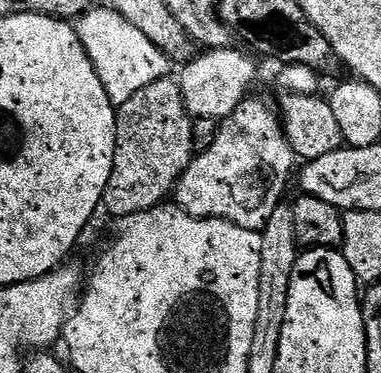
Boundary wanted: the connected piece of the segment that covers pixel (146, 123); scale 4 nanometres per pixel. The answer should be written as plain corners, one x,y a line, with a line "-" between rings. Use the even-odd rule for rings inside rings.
163,78
136,90
128,102
117,109
118,114
118,149
114,155
114,169
108,178
108,186
102,195
101,207
107,208
114,218
135,216
147,212
149,208
159,207
178,186
178,179
188,170
195,158
194,129
195,117
190,115
184,102
181,83
177,79

